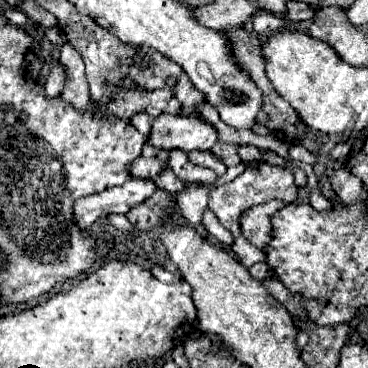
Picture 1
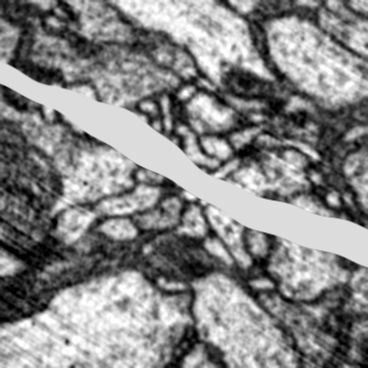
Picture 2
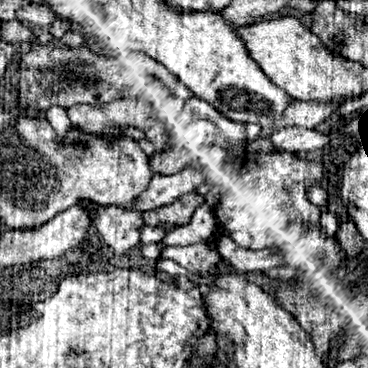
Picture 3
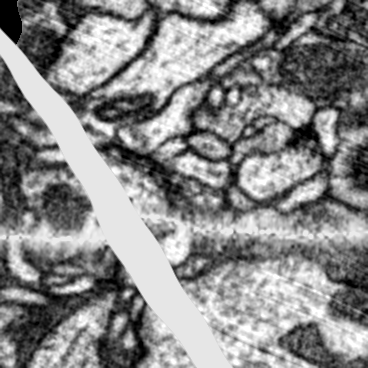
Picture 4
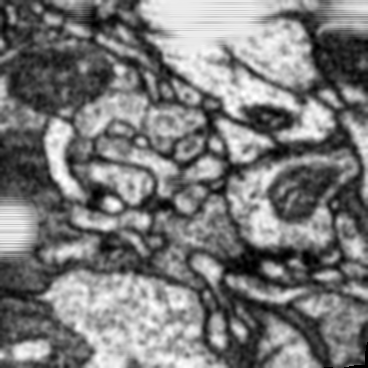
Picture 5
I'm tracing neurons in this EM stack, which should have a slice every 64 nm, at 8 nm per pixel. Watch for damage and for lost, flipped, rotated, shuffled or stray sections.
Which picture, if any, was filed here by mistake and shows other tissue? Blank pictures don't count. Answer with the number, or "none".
none

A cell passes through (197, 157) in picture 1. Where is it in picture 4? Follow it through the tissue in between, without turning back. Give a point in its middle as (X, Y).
(166, 152)

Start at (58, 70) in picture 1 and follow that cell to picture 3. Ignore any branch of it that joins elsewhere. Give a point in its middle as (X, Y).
(57, 117)

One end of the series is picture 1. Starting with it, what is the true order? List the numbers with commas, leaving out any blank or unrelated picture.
1, 2, 3, 4, 5

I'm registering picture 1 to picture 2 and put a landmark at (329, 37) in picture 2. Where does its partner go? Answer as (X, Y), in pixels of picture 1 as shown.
(326, 46)

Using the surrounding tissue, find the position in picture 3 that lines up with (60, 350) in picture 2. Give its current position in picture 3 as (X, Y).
(67, 344)

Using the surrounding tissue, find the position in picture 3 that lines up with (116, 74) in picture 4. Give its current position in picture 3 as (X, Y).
(264, 75)

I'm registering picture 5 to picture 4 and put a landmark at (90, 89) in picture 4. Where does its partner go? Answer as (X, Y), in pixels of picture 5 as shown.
(293, 94)

